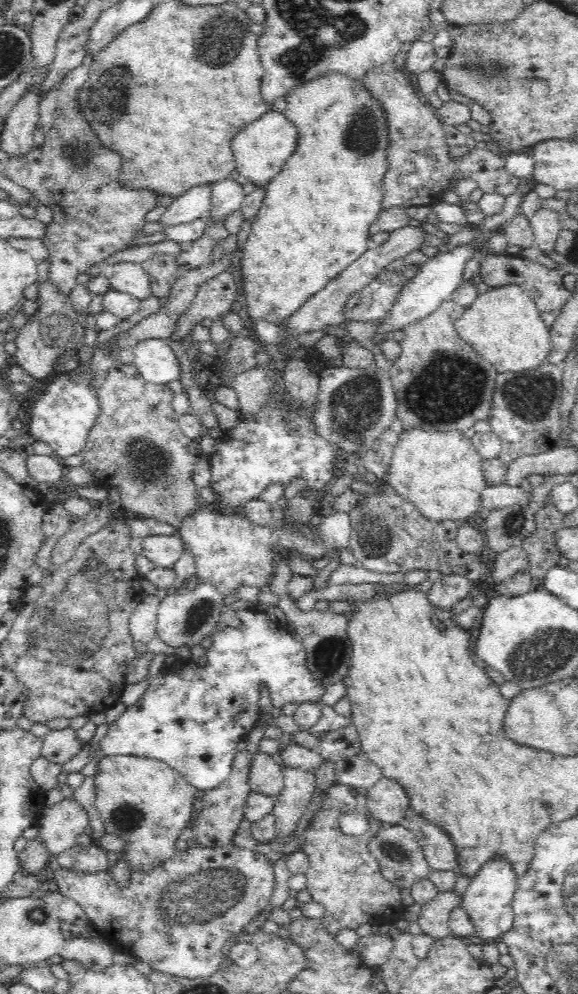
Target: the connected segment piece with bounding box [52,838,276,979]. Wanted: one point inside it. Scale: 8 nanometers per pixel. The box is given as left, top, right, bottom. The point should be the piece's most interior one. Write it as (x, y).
(178, 919)

